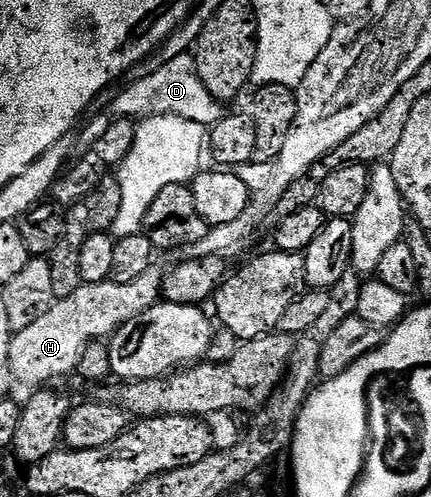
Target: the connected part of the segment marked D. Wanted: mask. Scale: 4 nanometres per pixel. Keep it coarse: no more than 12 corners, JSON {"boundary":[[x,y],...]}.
{"boundary":[[192,53],[133,78],[113,102],[119,118],[179,116],[203,127],[222,103]]}

